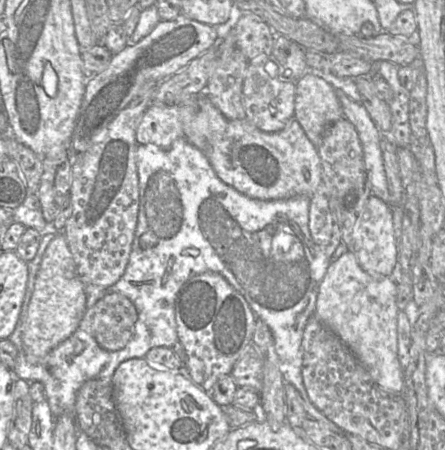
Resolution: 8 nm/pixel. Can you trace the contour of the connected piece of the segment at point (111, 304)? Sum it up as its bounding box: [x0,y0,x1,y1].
[93,294,137,351]

